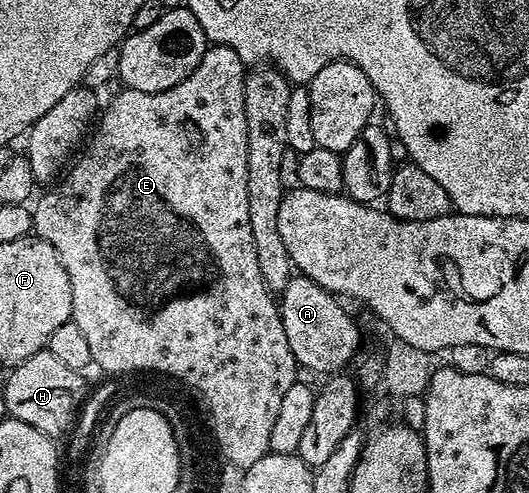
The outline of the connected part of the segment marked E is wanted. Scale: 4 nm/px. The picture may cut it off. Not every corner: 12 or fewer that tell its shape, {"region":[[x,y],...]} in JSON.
{"region":[[247,66],[122,88],[32,206],[93,361],[232,462],[299,366],[247,211]]}

